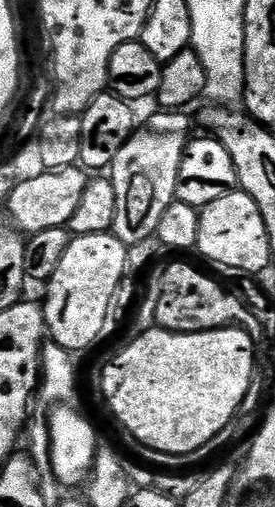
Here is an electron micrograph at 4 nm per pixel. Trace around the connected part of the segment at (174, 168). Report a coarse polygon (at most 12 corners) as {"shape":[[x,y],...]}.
{"shape":[[160,113],[114,157],[111,234],[153,238],[176,199],[190,142]]}

